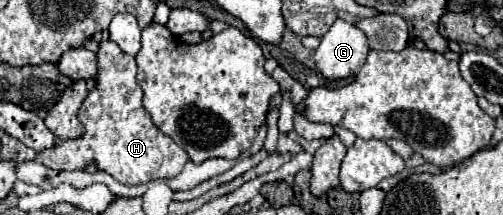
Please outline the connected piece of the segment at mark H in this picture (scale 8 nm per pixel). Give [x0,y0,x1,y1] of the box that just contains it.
[38,40,188,184]

